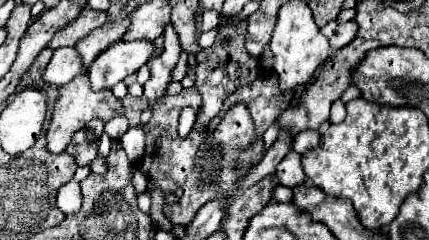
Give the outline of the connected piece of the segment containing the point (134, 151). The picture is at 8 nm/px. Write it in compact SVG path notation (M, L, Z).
M143 127L129 128L119 138L119 141L132 163L138 162L141 159L145 149L145 133Z

